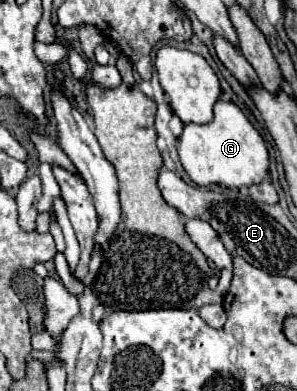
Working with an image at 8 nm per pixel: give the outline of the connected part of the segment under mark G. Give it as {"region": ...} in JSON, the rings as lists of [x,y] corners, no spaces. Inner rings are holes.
{"region":[[[222,100],[214,106],[212,122],[184,126],[184,132],[178,138],[178,154],[184,170],[198,186],[220,184],[226,188],[240,188],[260,184],[270,168],[270,156],[258,130],[236,104]]]}

